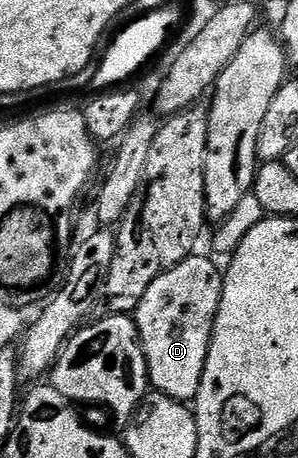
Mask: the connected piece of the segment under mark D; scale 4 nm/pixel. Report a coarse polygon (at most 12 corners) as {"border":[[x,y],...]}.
{"border":[[200,253],[134,312],[148,377],[191,404],[224,276]]}

